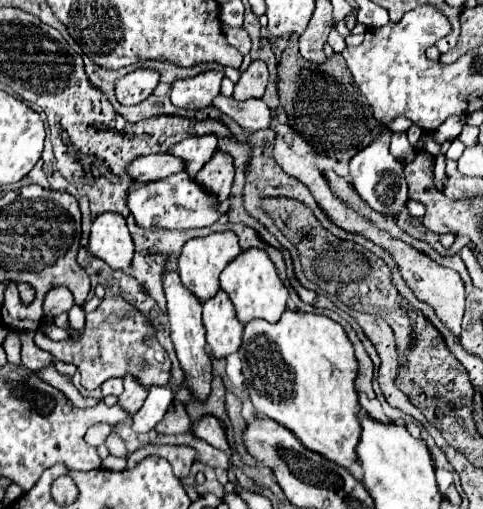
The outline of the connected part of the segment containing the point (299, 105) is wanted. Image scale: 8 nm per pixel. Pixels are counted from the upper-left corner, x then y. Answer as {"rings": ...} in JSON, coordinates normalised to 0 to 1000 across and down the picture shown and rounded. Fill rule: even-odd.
{"rings":[[[602,71],[594,94],[582,106],[573,145],[578,196],[594,220],[598,248],[619,259],[619,267],[652,299],[677,303],[698,314],[727,314],[735,299],[768,283],[768,275],[785,263],[789,244],[772,232],[768,208],[731,165],[731,149],[706,106],[694,102],[669,126],[627,118],[615,94],[615,71]]]}

